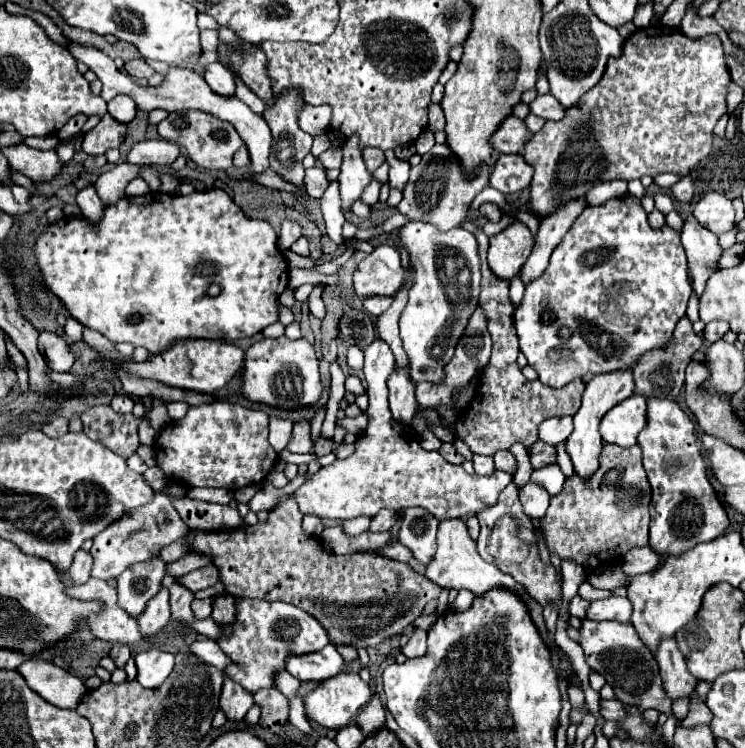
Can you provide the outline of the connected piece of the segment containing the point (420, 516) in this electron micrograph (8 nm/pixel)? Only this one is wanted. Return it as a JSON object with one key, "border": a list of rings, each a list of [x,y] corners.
{"border":[[[408,507],[400,513],[402,525],[398,541],[406,545],[422,565],[426,565],[436,551],[438,519],[434,519],[428,511],[422,511],[422,507]]]}

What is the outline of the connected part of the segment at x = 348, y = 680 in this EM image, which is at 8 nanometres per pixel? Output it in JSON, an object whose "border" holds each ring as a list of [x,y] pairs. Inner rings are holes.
{"border":[[[342,673],[326,679],[312,691],[304,699],[304,707],[308,719],[314,719],[328,729],[340,729],[352,723],[370,699],[372,691],[358,673]]]}

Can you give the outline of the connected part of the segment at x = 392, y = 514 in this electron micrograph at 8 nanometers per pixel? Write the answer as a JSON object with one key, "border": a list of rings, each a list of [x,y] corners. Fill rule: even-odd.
{"border":[[[382,509],[376,517],[372,517],[370,531],[388,531],[398,521],[398,513],[392,509]]]}

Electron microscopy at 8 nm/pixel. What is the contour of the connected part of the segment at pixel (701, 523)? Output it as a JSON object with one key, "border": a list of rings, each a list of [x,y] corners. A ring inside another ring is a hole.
{"border":[[[646,399],[646,427],[638,435],[644,453],[644,469],[652,485],[652,521],[650,549],[658,555],[682,555],[698,543],[724,535],[728,517],[706,477],[706,463],[700,455],[694,423],[672,399]]]}

